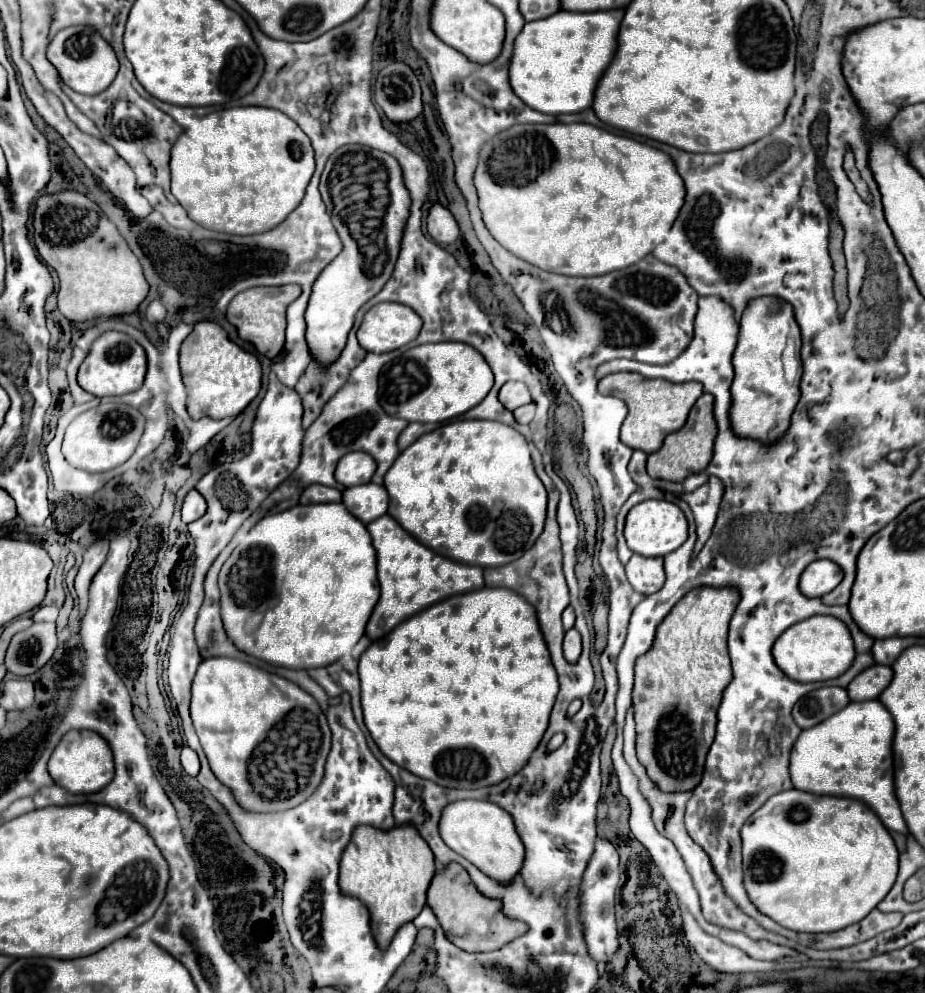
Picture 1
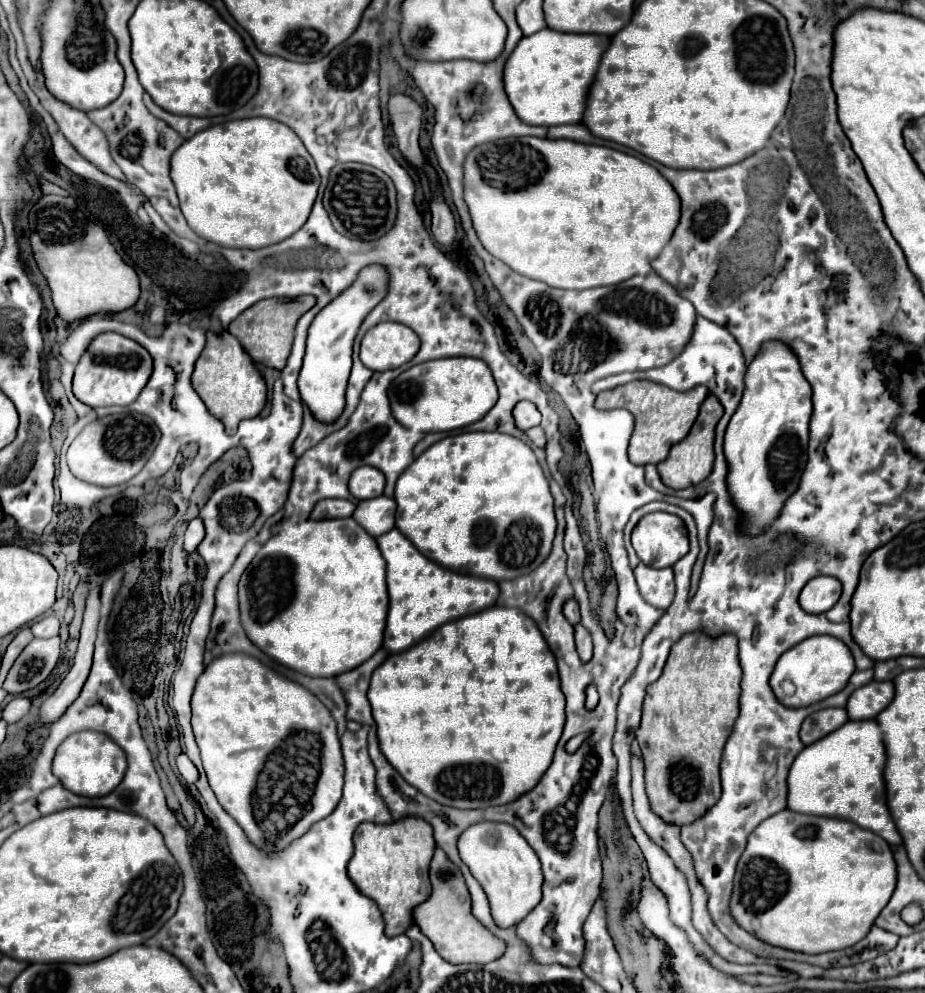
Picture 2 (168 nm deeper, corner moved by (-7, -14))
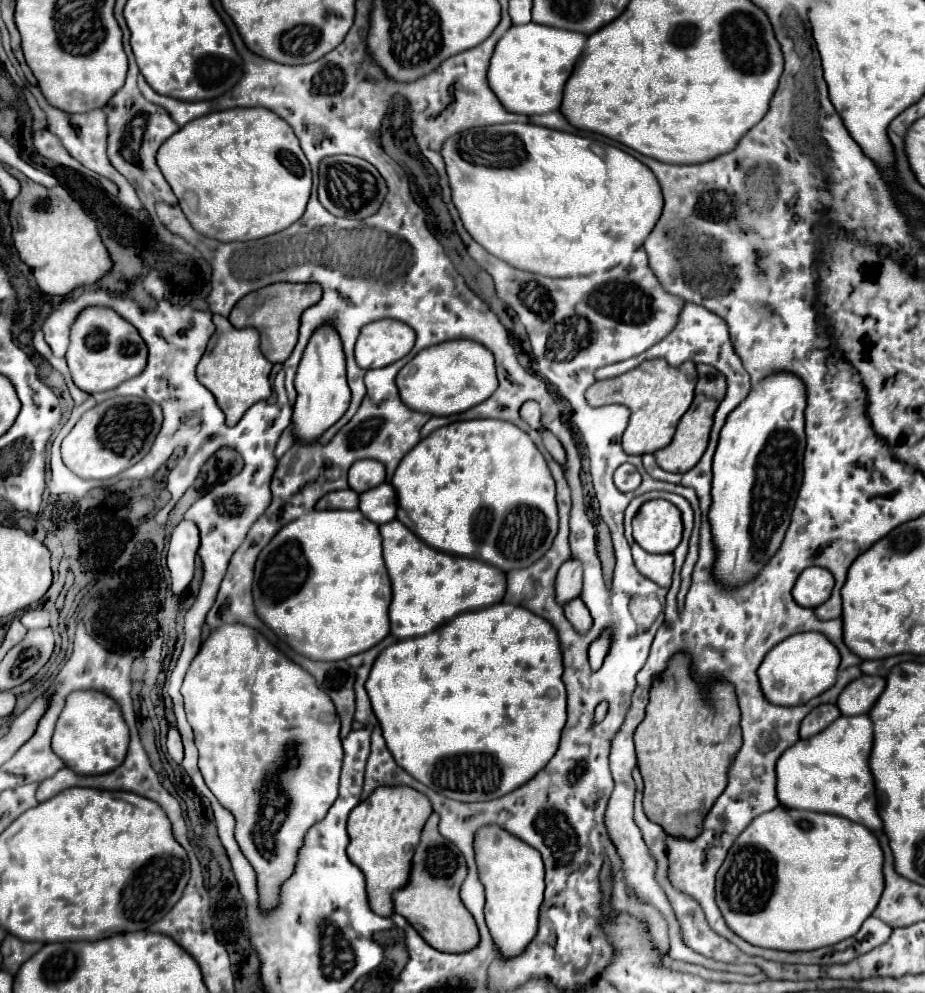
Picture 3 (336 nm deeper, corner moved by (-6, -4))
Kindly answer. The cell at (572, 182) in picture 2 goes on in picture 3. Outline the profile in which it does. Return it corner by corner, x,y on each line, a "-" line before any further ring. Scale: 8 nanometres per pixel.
504,123
504,125
488,125
488,127
476,127
476,129
466,129
462,133
456,133
444,141
440,153
446,163
448,183
452,189
452,201
460,213
460,219
462,219
466,231
488,253
500,257
502,261
510,263
512,267
518,267
518,269
524,269
530,273
538,273
538,275
548,275
548,277
576,277
576,275
590,275
594,271
612,269
614,265
626,265
636,257
636,253
644,253
648,259
644,248
640,245
648,237
648,231
654,229
654,225
660,217
660,209
662,209
660,185
658,185
656,177
652,177
652,173
646,165
642,165
638,159
624,153
622,149
618,149
614,145
606,145
602,141
588,139
588,137
562,133
562,131
554,131
554,129
546,129
546,127
538,127
538,125
530,125
530,123

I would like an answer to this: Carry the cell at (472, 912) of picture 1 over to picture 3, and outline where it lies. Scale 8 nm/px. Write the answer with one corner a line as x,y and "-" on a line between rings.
432,813
424,825
420,843
414,849
408,883
394,891
392,901
394,911
398,911
418,931
418,935
438,951
468,951
480,941
476,921
460,899
460,885
466,879
466,873
464,855
452,841
440,837
438,813

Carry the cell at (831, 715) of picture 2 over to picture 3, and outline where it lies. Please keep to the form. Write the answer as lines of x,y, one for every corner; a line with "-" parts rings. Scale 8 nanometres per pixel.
818,705
812,709
800,723
800,739
808,739
820,731
824,731
832,721
840,717
840,711
836,705

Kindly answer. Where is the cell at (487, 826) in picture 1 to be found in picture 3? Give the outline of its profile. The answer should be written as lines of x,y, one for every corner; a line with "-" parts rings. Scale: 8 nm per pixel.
486,825
476,835
476,863
480,881
486,889
486,925
496,951
506,959
518,957
538,931
538,911
544,899
542,857
536,849
524,845
524,841
504,833
504,829

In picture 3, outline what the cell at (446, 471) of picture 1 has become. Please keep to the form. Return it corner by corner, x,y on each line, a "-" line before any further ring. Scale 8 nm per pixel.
472,419
472,421
456,421
450,423
446,427
440,427
436,431
432,431
428,437
424,437
414,449
408,451
408,455
404,455
404,459
400,461
400,465
396,467
396,473
392,477
392,487
396,489
398,495
398,519
412,529
412,533
416,533
416,537
420,537
426,545
432,545
434,549
440,549
444,553
450,555
464,555
464,557
474,557
478,561
484,561
488,565
498,567
500,571
512,571
512,569
522,569
532,565
534,561
538,561
552,545
556,533
558,533
558,509
556,509
556,499
554,499
554,479
550,475
550,469
542,457
542,453
538,451
538,447
532,443
530,435
524,433
522,429
518,429
512,423
506,423
502,419

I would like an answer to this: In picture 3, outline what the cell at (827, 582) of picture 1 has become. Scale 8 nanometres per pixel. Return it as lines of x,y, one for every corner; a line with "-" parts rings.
808,567
800,573
800,577
792,589
792,597
796,599
798,605
814,609
830,597
832,587
834,587
834,577
832,577
832,573
828,573
828,569

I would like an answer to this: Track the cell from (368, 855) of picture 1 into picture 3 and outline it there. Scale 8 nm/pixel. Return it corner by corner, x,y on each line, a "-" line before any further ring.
380,785
366,801
352,809
348,817
348,857
364,873
368,903
376,915
390,917
394,913
392,893
408,881
414,845
420,841
422,827
430,813
432,805
428,797
406,785

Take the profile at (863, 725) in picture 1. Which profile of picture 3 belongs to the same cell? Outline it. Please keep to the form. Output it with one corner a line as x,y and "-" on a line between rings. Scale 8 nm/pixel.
868,715
838,717
824,733
800,739
788,747
776,765
776,795
782,807
832,813
880,831
874,779
868,767
873,745
873,723

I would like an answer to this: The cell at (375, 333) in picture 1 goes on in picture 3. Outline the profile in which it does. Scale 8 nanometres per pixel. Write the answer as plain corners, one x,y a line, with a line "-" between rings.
380,319
362,327
356,341
356,363
362,369
386,367
414,347
416,333
396,319

